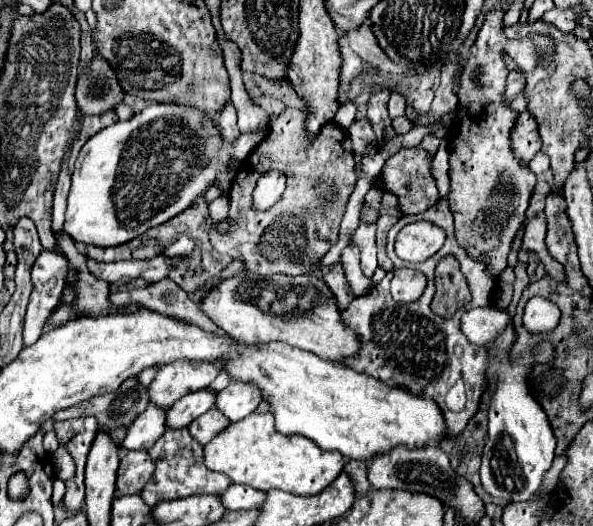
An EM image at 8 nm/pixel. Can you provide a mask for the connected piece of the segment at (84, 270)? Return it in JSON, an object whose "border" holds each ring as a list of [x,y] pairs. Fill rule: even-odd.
{"border":[[[61,232],[61,236],[59,236],[59,246],[61,246],[63,253],[67,256],[69,263],[77,268],[77,272],[75,272],[75,280],[69,284],[69,288],[73,290],[73,302],[69,302],[69,304],[67,304],[67,302],[61,302],[61,304],[59,304],[59,306],[49,314],[49,318],[47,318],[47,322],[45,322],[45,330],[53,330],[53,328],[63,326],[65,322],[69,322],[69,320],[73,320],[73,318],[81,318],[81,316],[129,314],[129,312],[135,312],[135,310],[141,310],[141,308],[143,308],[143,306],[139,306],[139,304],[121,306],[121,308],[113,306],[111,300],[109,300],[109,284],[107,284],[105,280],[95,278],[95,276],[89,272],[89,268],[87,268],[87,258],[85,258],[83,254],[79,253],[77,248],[75,248],[73,238],[67,236],[65,232]]]}

